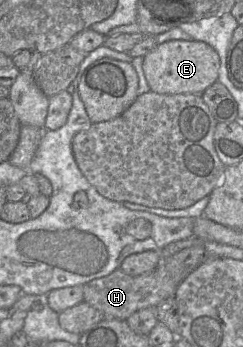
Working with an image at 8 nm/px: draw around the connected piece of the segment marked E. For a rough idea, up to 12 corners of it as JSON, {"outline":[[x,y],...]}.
{"outline":[[169,40],[144,56],[152,92],[202,94],[220,58],[203,41]]}

